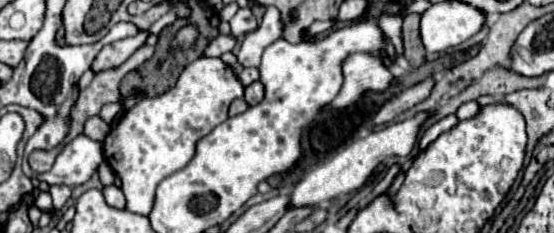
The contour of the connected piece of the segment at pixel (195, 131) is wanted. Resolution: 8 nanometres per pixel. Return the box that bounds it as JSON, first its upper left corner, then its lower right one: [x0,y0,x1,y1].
[103,58,243,216]

